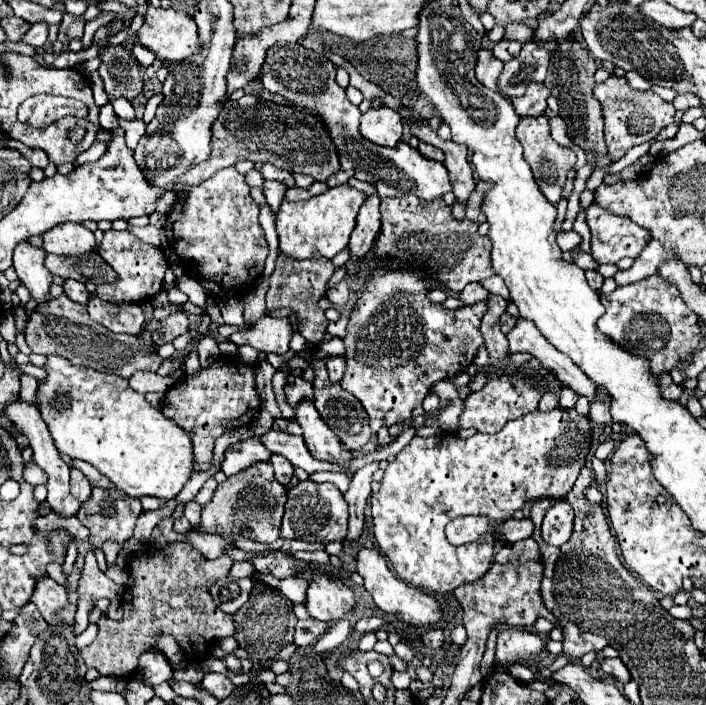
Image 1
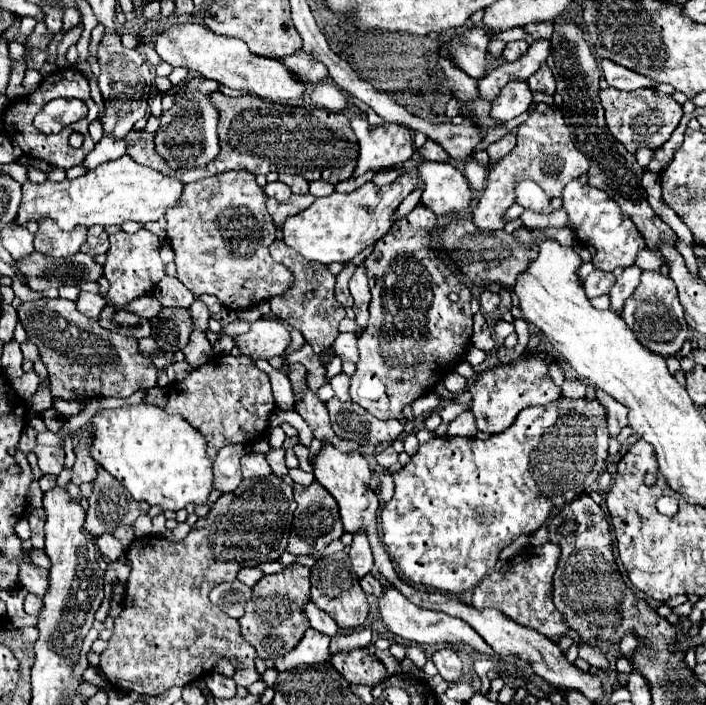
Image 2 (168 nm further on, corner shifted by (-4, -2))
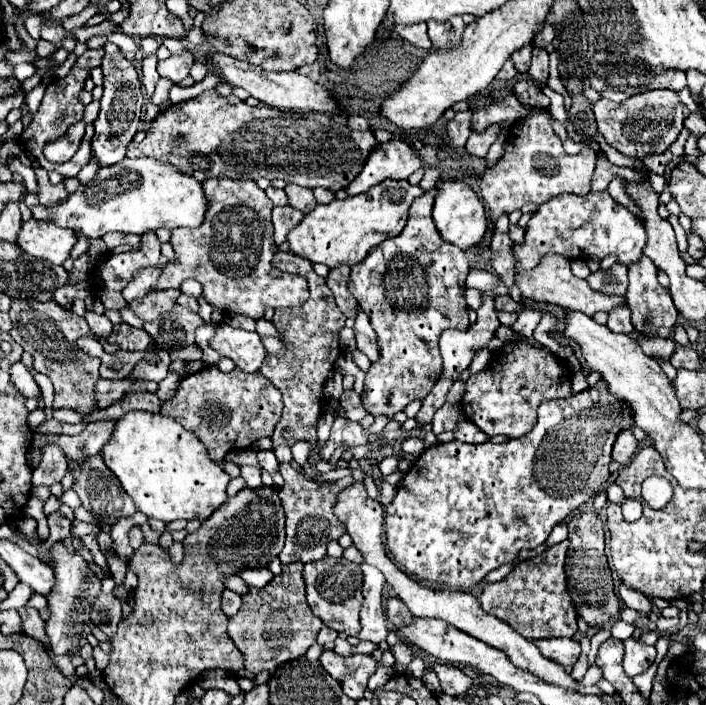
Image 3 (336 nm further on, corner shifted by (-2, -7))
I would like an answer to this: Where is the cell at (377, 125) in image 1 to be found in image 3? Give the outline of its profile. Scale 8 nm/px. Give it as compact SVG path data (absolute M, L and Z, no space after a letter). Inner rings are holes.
M393 138L391 142L379 144L379 148L373 150L361 174L357 176L357 180L353 180L353 184L345 188L345 192L347 196L357 196L357 194L367 192L375 184L381 184L383 180L399 178L399 176L401 180L405 180L413 172L423 170L423 168L425 164L415 154L415 150L405 140Z

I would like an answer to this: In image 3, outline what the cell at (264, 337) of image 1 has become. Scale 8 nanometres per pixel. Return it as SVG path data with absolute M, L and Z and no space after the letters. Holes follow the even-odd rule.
M225 322L217 326L215 336L209 340L209 346L221 356L231 358L235 366L245 372L257 372L267 356L267 350L257 332L231 328Z

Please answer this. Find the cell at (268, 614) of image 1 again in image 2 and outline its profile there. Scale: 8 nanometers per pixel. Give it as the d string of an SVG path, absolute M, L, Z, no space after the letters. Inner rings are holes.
M293 565L275 575L263 575L253 587L253 597L245 603L245 615L239 619L241 635L255 647L261 659L275 661L287 655L309 629L309 619L303 613L303 605L310 600L311 569Z

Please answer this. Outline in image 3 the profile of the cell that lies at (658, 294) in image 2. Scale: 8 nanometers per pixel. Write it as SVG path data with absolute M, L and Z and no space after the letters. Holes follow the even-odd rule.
M645 254L641 256L639 262L629 266L629 290L627 290L625 298L627 298L627 304L631 308L631 318L633 318L633 326L635 326L637 332L645 334L647 328L649 328L649 334L659 334L663 338L673 336L673 328L675 328L679 312L677 312L677 308L675 308L675 304L671 300L669 290L665 290L659 284L657 268L651 264L651 260Z

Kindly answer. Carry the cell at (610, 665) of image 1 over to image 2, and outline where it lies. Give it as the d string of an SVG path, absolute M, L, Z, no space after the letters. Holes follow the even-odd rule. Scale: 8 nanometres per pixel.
M581 645L579 647L579 657L585 659L589 665L595 665L599 669L607 669L609 661L605 657L605 653L599 647L589 647L589 645Z

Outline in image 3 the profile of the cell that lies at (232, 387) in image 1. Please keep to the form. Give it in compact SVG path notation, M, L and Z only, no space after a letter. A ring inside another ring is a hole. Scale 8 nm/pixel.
M207 366L179 382L177 394L163 402L161 414L175 418L185 430L193 432L209 452L213 462L231 450L245 450L259 438L269 438L277 420L281 418L281 392L261 376L261 372L247 374L239 368L223 374L215 366Z

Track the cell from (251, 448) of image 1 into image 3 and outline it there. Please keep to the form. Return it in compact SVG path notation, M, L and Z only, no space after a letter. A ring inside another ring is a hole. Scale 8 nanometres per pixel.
M241 466L241 476L245 478L249 488L259 488L261 486L261 470L255 466Z

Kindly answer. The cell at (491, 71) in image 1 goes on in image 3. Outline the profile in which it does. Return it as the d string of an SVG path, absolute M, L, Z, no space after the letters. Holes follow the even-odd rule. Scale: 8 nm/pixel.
M453 16L447 22L437 22L437 20L427 20L429 26L429 38L433 42L433 48L453 48L461 42L461 32L465 28L461 16Z

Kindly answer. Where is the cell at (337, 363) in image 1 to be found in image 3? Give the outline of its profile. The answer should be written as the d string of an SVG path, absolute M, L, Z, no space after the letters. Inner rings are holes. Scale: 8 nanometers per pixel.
M345 390L343 396L341 396L341 408L345 410L347 418L353 420L353 422L359 422L367 416L365 412L365 406L361 404L361 398L353 392L353 390Z

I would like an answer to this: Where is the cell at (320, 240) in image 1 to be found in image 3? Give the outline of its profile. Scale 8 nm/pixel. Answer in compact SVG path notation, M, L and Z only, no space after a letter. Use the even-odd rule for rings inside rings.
M385 180L369 188L365 194L333 200L329 204L317 204L317 208L309 212L295 230L289 232L287 240L291 252L329 268L341 264L355 266L383 240L401 234L409 218L409 206L417 196L423 194L425 190L421 186L413 186L407 180Z

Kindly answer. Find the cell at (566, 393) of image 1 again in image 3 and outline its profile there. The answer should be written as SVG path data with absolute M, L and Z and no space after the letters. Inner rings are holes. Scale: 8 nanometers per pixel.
M577 370L575 374L573 374L573 394L579 394L581 390L585 390L585 388L589 388L589 384L587 384L587 376L589 376L589 372L585 372L585 370Z

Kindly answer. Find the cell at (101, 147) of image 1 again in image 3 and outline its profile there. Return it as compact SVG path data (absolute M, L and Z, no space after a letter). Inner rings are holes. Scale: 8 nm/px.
M35 168L35 174L37 174L37 180L39 180L39 202L41 206L49 208L49 206L55 206L55 204L61 204L69 198L67 190L65 190L65 184L57 184L53 186L47 178L47 172L43 168Z

